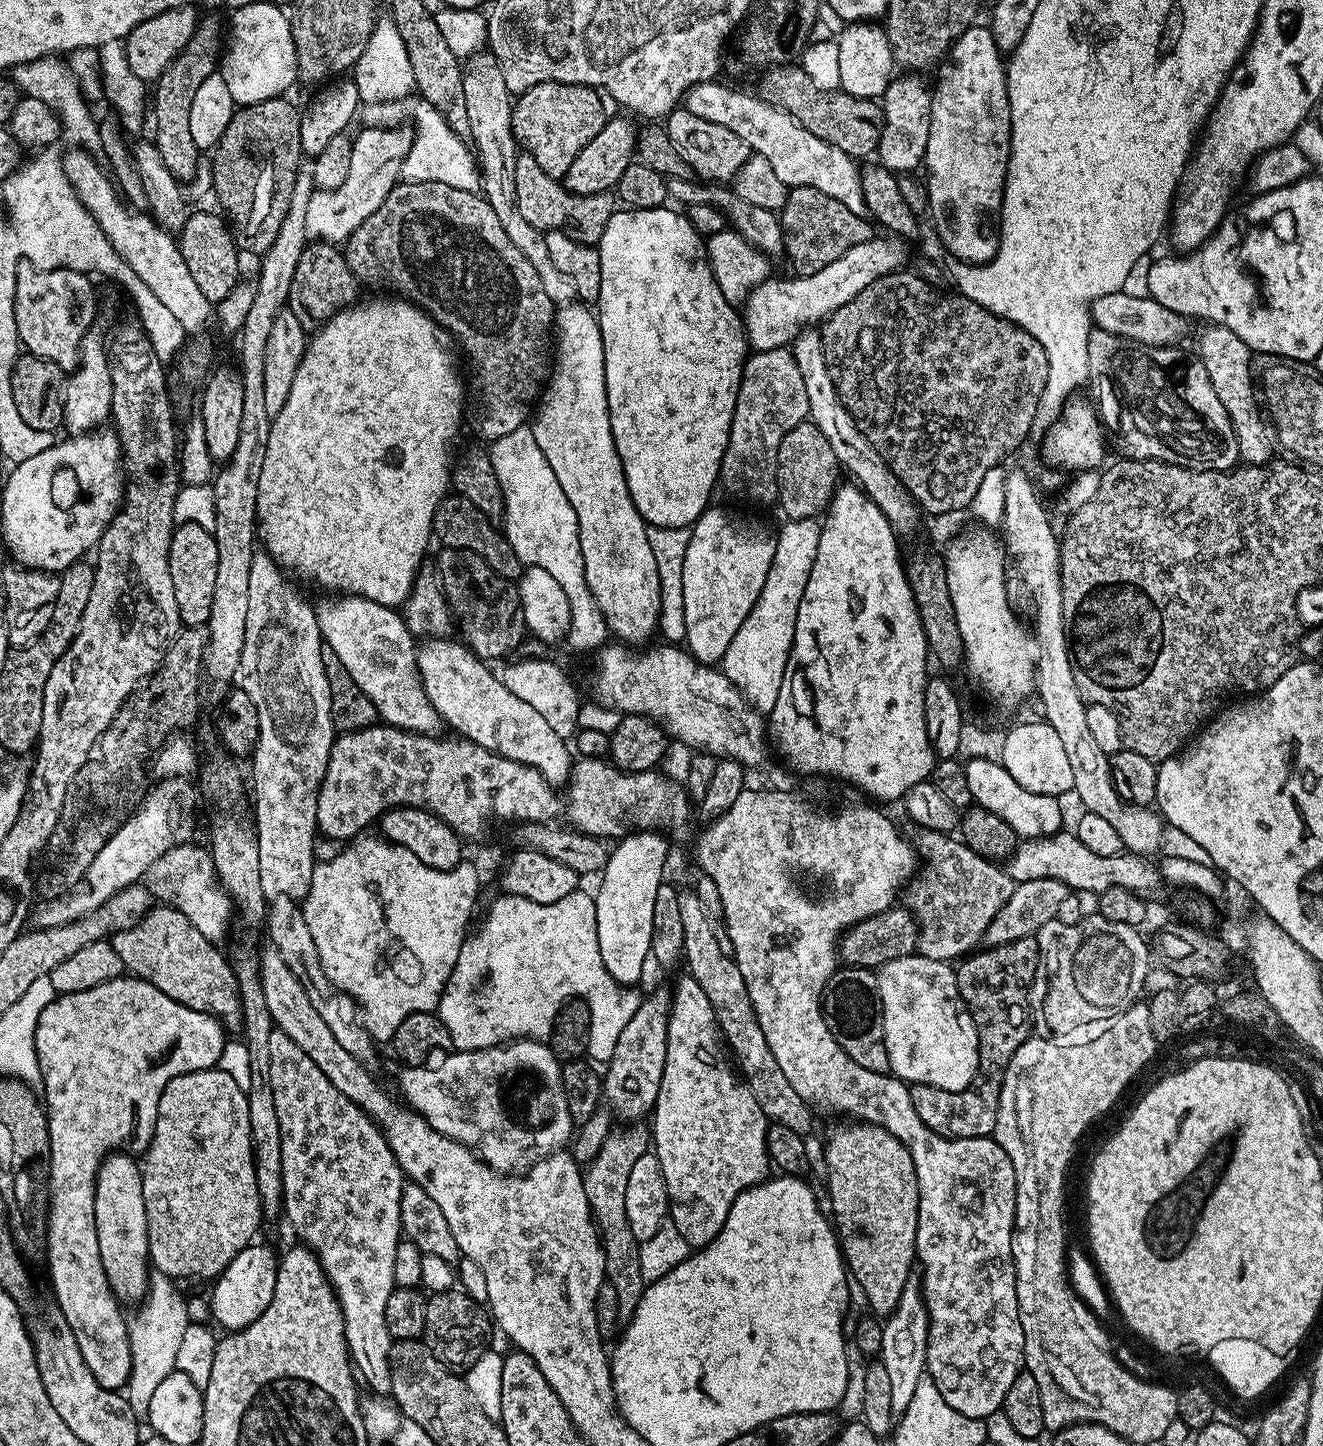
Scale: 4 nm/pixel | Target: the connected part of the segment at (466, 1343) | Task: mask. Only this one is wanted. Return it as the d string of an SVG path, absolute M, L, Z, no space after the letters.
M460 1288L433 1292L426 1298L426 1302L422 1342L448 1368L468 1369L485 1351L485 1342L490 1336L490 1330L492 1331L489 1313Z

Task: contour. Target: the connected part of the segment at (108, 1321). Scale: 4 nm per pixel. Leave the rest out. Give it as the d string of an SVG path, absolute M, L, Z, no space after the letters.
M121 978L102 982L102 986L94 986L90 990L82 990L78 994L57 995L55 1000L42 1010L42 1018L38 1018L36 1032L36 1052L40 1062L43 1083L48 1086L48 1100L52 1103L52 1112L50 1108L50 1119L48 1122L48 1195L50 1203L48 1205L48 1230L46 1233L46 1253L48 1252L48 1276L52 1279L52 1292L58 1310L66 1318L78 1346L82 1350L82 1358L98 1378L98 1382L104 1388L120 1390L128 1382L128 1375L131 1372L131 1338L129 1336L129 1321L120 1313L122 1308L121 1301L116 1299L112 1293L112 1288L108 1284L106 1274L102 1270L102 1258L98 1254L98 1238L96 1237L96 1223L94 1222L94 1198L96 1197L96 1172L100 1169L100 1163L104 1157L115 1153L128 1140L127 1151L132 1154L143 1154L148 1151L148 1144L154 1134L156 1125L156 1111L158 1102L162 1098L162 1090L174 1078L178 1078L187 1072L197 1072L207 1068L215 1068L219 1062L219 1055L226 1043L226 1029L220 1021L215 1020L210 1014L202 1014L198 1010L190 1010L174 998L166 998L162 990L158 990L148 980L137 980L135 978Z

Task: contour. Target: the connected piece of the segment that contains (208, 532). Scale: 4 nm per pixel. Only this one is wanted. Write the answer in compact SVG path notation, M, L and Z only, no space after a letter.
M194 522L177 523L172 530L168 565L170 578L174 582L174 602L178 602L181 625L184 628L205 627L213 605L218 569L218 544L213 529L203 528Z

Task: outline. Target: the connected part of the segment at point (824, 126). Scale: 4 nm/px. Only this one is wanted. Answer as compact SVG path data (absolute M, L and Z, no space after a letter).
M773 66L761 76L764 77L758 89L760 99L798 118L798 122L802 122L810 134L822 138L822 142L838 146L838 150L853 158L868 156L871 152L873 155L879 149L880 135L884 129L884 110L876 100L854 98L839 90L821 92L800 66Z

